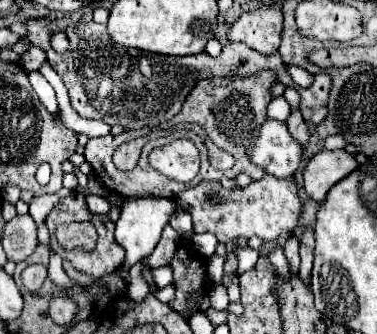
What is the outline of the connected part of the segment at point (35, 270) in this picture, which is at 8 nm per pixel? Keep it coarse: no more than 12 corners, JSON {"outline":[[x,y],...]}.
{"outline":[[29,265],[21,275],[23,285],[37,291],[43,285],[47,269]]}

